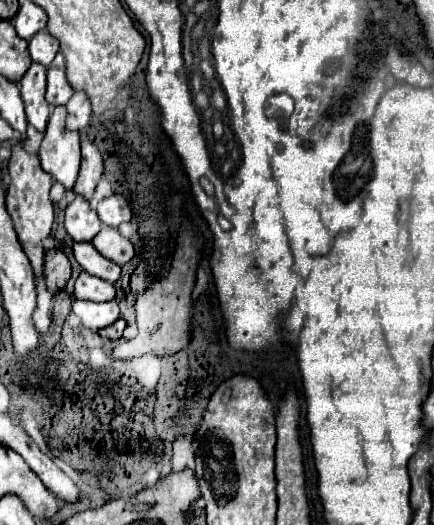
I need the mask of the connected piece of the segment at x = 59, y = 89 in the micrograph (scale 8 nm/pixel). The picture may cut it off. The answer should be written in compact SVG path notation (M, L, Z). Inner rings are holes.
M58 53L48 67L48 85L46 85L46 101L50 105L66 105L72 97L72 87L64 73L64 55Z

